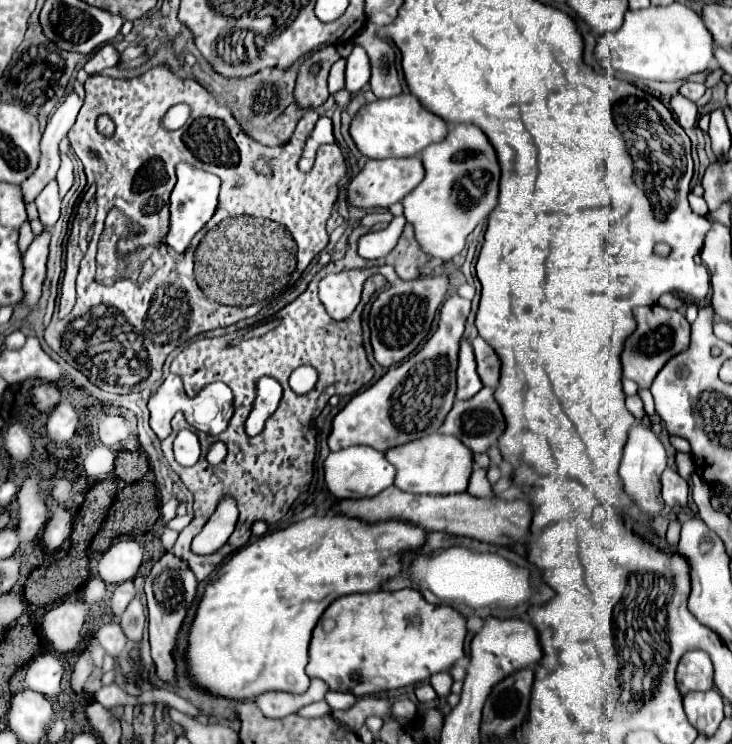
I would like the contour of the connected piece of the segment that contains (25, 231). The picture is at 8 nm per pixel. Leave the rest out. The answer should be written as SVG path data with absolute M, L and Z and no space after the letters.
M26 220L22 226L20 226L20 240L18 240L18 246L20 246L20 250L22 252L26 252L26 248L28 248L28 242L32 242L32 230L30 230L30 222Z

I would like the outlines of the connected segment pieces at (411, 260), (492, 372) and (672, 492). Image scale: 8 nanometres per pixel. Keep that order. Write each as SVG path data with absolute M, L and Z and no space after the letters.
M406 224L402 236L398 238L396 248L386 258L380 258L380 264L394 264L400 278L412 280L412 278L420 276L418 268L422 264L426 264L428 260L430 260L430 256L424 256L424 252L420 252L420 248L416 248L416 240L412 236L412 226Z
M480 336L474 338L474 356L476 356L478 376L480 376L482 384L496 388L496 384L500 380L500 360L498 360L496 352Z
M674 468L662 472L662 498L668 506L686 506L688 482Z

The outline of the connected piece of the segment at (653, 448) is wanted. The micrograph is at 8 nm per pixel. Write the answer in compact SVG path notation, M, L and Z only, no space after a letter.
M636 422L630 430L628 442L624 446L624 458L620 464L620 478L624 482L624 490L634 498L636 506L648 514L658 516L664 502L660 500L660 472L666 468L666 448L660 438L652 432L650 422Z

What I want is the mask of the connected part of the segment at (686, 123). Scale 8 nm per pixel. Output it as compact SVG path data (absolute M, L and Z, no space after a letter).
M676 94L674 98L672 98L672 110L674 110L674 114L676 114L676 118L678 118L678 124L684 128L684 130L690 130L690 128L694 128L696 126L696 104L694 102L690 102L690 100L686 100L684 96L680 96L680 94Z

